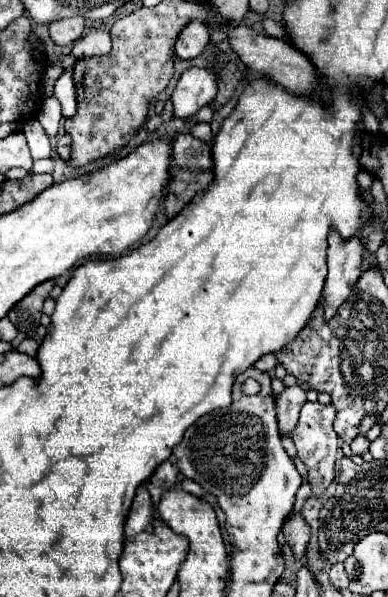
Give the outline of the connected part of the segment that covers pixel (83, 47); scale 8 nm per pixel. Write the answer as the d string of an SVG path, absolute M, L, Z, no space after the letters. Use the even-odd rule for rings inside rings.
M90 29L88 35L80 37L72 45L72 55L76 59L82 57L92 57L92 55L108 55L112 49L112 39L110 33L104 29Z

